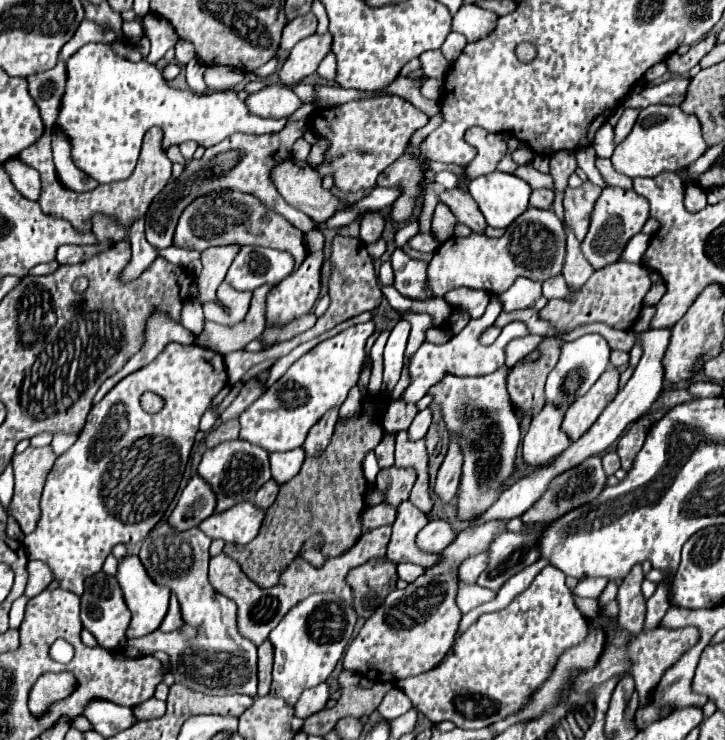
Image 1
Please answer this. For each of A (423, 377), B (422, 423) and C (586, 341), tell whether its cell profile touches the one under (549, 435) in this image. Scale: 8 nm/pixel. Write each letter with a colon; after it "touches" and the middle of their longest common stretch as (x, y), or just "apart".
A: apart
B: apart
C: touches (555, 406)

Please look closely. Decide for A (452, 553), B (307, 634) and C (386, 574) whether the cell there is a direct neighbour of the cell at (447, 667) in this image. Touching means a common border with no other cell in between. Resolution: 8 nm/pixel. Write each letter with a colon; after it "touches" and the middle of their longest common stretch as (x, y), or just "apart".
A: touches (419, 674)
B: apart
C: apart

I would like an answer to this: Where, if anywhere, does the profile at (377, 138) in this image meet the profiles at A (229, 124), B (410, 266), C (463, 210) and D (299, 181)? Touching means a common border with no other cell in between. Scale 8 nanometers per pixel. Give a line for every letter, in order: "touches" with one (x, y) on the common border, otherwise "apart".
A: apart
B: apart
C: apart
D: touches (316, 172)

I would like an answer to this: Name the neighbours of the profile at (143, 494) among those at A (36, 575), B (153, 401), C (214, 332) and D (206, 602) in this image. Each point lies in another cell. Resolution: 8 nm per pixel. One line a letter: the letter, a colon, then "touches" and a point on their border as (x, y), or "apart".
A: touches (45, 565)
B: touches (156, 394)
C: touches (209, 348)
D: touches (148, 533)

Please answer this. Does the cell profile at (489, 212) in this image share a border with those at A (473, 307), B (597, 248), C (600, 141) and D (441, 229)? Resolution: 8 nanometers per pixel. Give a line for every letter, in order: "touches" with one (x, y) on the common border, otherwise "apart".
A: apart
B: apart
C: apart
D: apart

